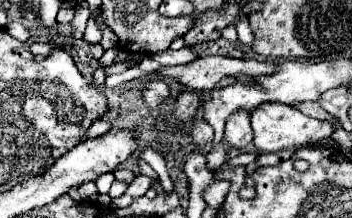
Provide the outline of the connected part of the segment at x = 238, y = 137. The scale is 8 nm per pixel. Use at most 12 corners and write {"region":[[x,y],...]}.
{"region":[[234,111],[226,121],[226,145],[244,149],[254,133],[250,113]]}

